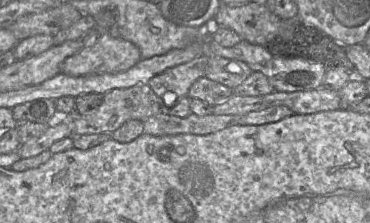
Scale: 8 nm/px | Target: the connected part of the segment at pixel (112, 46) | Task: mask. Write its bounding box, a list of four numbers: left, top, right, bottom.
[61,33,141,76]

